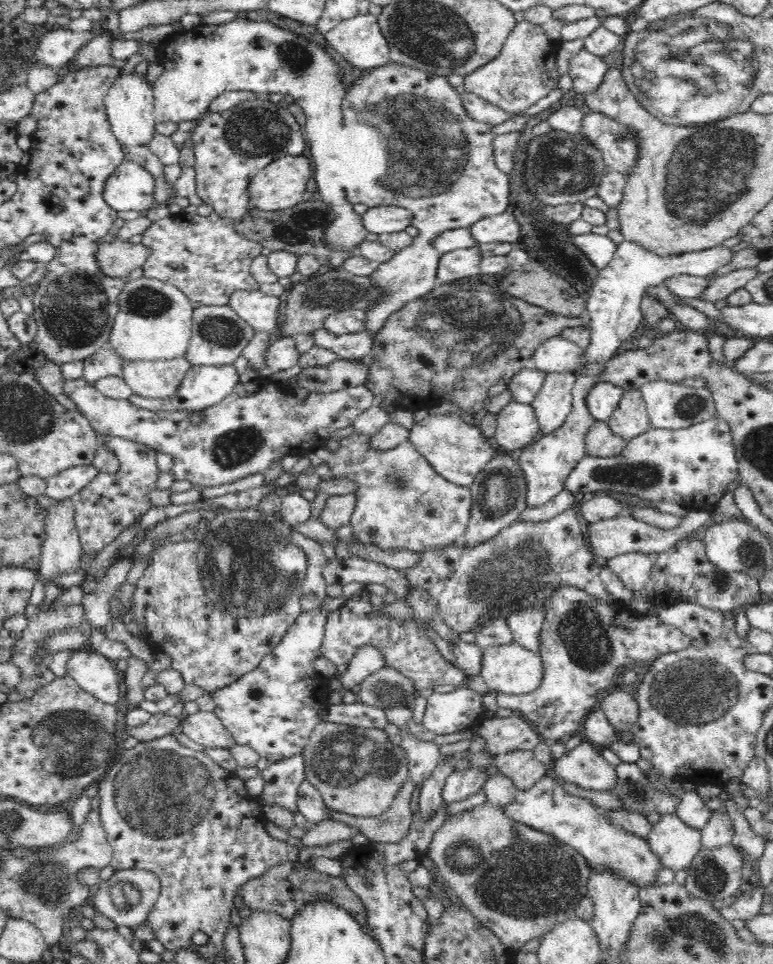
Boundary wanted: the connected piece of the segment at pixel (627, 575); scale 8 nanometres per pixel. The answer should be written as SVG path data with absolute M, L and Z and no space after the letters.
M628 552L620 554L607 560L606 565L612 572L616 573L622 582L635 593L642 593L642 590L650 580L653 563L650 556L641 552Z

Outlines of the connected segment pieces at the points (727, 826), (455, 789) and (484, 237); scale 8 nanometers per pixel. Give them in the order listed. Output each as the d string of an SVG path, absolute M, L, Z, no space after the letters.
M725 806L713 812L708 824L701 830L701 843L706 850L735 842L733 822L726 812Z
M470 767L465 771L455 771L448 776L442 792L444 805L460 802L476 795L489 779L485 773L486 768L474 769Z
M508 212L481 219L476 225L470 227L469 230L479 245L503 242L516 246L516 243L521 240L520 224Z

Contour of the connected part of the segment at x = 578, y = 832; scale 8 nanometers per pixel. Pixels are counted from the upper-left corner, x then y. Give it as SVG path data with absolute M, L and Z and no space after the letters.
M547 774L526 791L518 791L516 799L501 808L512 820L554 836L582 853L591 869L610 869L620 873L630 883L644 887L656 885L657 872L663 867L659 858L650 850L643 836L627 832L616 822L611 822L607 810L586 798L567 794Z

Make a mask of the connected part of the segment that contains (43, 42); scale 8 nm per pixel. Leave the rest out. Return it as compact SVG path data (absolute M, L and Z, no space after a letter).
M69 28L49 30L39 38L34 50L34 60L48 67L64 67L75 54L95 37L91 31L74 32Z

